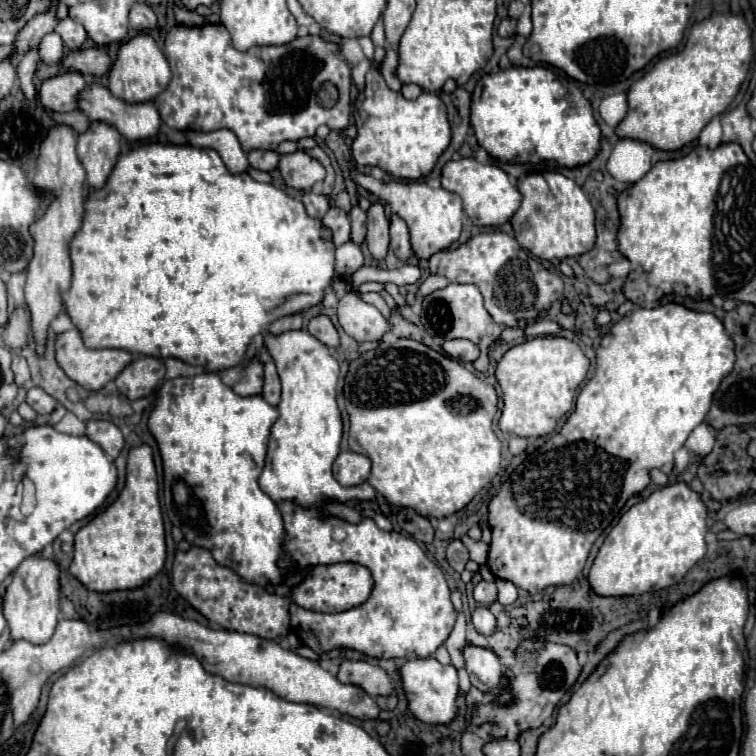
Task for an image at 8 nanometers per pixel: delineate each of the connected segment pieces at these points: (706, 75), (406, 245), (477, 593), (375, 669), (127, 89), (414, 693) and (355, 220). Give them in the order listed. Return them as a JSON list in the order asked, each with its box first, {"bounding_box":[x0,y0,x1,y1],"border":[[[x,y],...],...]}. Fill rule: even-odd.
[{"bounding_box":[616,12,752,150],"border":[[[714,12],[704,22],[696,22],[688,34],[686,46],[678,54],[670,54],[654,64],[654,68],[636,80],[628,90],[628,114],[616,126],[620,138],[634,138],[652,144],[660,150],[680,150],[682,146],[694,142],[700,136],[700,130],[718,114],[722,114],[734,100],[740,90],[742,80],[750,68],[752,60],[752,32],[742,14],[720,14]]]},{"bounding_box":[390,216,412,262],"border":[[[392,216],[392,220],[390,220],[390,248],[396,254],[396,258],[400,258],[402,262],[406,262],[412,256],[408,226],[398,216]]]},{"bounding_box":[474,582,496,606],"border":[[[478,582],[476,586],[474,586],[474,600],[478,602],[478,604],[482,604],[482,606],[490,606],[492,602],[496,602],[496,584],[492,584],[492,582]]]},{"bounding_box":[338,660,394,696],"border":[[[344,660],[338,670],[338,680],[360,686],[370,696],[388,696],[394,690],[386,670],[364,660]]]},{"bounding_box":[108,32,172,104],"border":[[[144,32],[128,40],[120,50],[118,50],[118,60],[114,62],[110,74],[108,74],[108,88],[110,92],[128,102],[128,104],[140,104],[140,102],[152,102],[170,82],[172,72],[170,66],[158,48],[158,44],[152,40],[152,36],[146,36]]]},{"bounding_box":[398,658,458,724],"border":[[[414,658],[406,660],[398,668],[402,688],[408,698],[408,710],[422,722],[428,724],[448,724],[456,716],[456,696],[458,696],[458,674],[454,666],[444,666],[436,658]]]},{"bounding_box":[350,206,366,244],"border":[[[352,206],[350,220],[352,220],[352,242],[362,244],[366,238],[366,212],[360,206]]]}]

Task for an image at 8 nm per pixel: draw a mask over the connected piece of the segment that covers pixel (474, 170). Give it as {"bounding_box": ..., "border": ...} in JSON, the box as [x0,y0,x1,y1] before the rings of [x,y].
{"bounding_box":[442,158,522,226],"border":[[[474,158],[446,162],[446,166],[442,168],[442,188],[462,198],[464,212],[478,226],[500,226],[508,222],[522,202],[522,194],[516,186],[510,184],[508,174],[502,168],[492,164],[480,164]]]}

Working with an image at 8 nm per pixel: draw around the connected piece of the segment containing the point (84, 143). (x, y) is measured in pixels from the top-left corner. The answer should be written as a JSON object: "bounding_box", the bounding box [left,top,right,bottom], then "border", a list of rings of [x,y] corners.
{"bounding_box":[76,122,120,188],"border":[[[92,122],[90,128],[78,136],[76,154],[80,158],[80,164],[86,170],[86,184],[88,188],[102,188],[120,156],[120,132],[114,126],[108,126],[104,122]]]}

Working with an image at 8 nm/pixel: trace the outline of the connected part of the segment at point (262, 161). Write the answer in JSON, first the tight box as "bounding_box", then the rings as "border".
{"bounding_box":[248,150,280,170],"border":[[[252,150],[248,154],[248,162],[250,166],[254,168],[260,168],[260,170],[274,170],[278,166],[278,160],[280,160],[280,154],[274,152],[274,150]]]}

